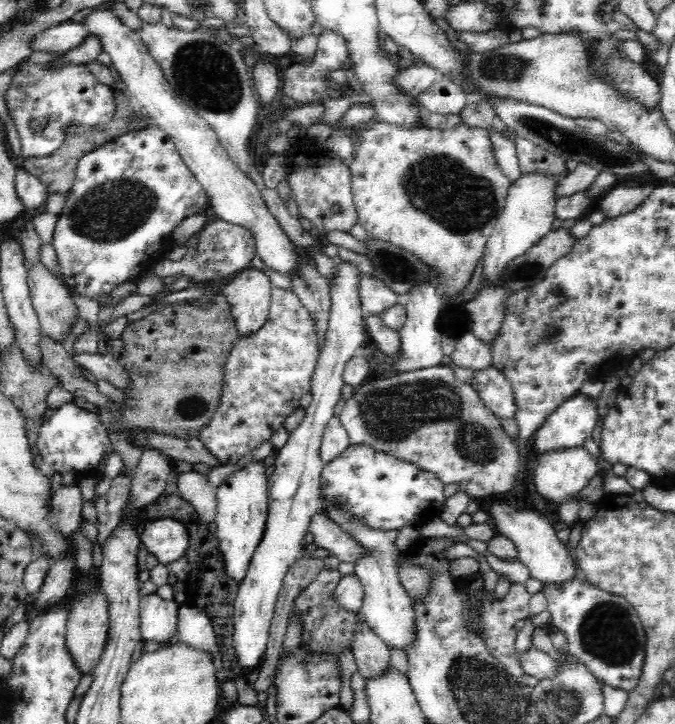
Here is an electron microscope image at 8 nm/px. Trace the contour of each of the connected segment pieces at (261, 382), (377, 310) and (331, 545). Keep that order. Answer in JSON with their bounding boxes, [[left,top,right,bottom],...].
[[197,287,319,466],[360,275,399,317],[309,513,366,564]]

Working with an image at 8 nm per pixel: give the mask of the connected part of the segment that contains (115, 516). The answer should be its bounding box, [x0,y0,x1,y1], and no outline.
[95,473,132,548]

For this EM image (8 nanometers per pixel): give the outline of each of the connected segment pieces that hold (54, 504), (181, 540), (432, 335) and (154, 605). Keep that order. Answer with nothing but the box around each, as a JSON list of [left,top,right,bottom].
[[49,483,84,536],[140,518,188,564],[394,283,447,372],[140,593,178,642]]

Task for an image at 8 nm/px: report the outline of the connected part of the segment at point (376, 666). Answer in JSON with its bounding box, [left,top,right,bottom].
[351,622,390,681]

